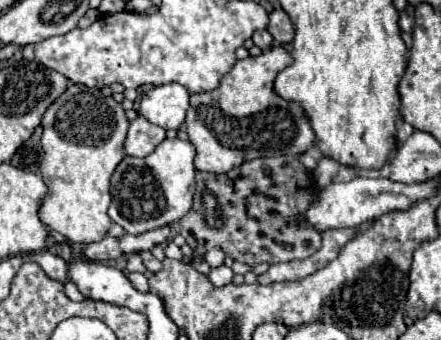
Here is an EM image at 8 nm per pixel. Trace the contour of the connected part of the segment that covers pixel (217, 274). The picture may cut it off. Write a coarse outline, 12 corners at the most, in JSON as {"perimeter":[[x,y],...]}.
{"perimeter":[[220,265],[208,273],[216,287],[228,285],[234,277],[232,269]]}

